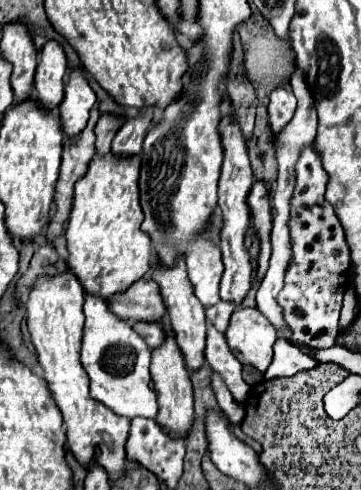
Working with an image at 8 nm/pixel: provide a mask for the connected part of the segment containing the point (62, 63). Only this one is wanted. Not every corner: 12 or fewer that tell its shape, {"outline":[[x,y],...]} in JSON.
{"outline":[[49,41],[37,63],[35,97],[43,109],[63,101],[65,51]]}

